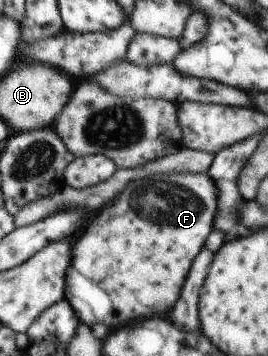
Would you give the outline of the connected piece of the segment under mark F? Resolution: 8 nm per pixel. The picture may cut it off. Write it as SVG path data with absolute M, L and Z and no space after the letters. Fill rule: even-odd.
M208 173L153 175L130 183L121 195L107 204L71 244L71 263L66 273L65 297L78 320L91 328L95 324L115 330L139 318L161 316L175 307L190 267L209 234L218 212L218 189Z

